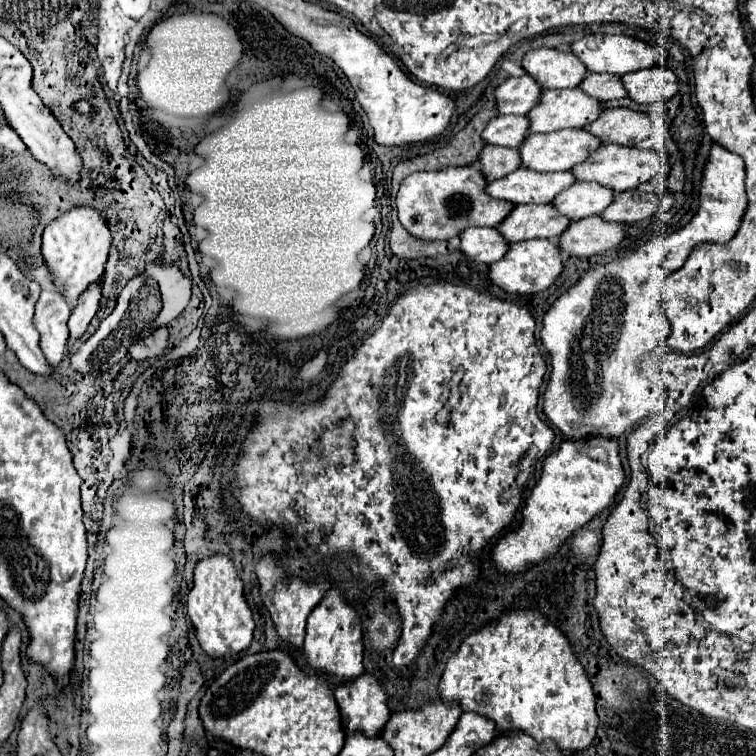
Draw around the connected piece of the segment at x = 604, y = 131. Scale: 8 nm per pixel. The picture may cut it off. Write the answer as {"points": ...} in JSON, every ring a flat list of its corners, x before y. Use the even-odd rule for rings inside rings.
{"points":[[605,108,595,122,585,126,585,130,603,144,637,146,649,136,651,120,647,114,629,108]]}

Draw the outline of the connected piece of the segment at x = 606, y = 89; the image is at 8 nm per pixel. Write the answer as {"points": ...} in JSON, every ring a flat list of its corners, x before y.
{"points":[[587,74,583,78,583,82,579,84,579,88,599,102,617,100,617,98,627,96,627,92,621,84,621,78,613,76,613,74]]}

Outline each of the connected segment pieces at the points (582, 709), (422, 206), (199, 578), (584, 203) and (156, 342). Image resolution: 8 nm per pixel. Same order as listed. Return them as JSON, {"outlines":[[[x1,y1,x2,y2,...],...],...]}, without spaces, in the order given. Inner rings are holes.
{"outlines":[[[533,610,509,612,497,622,481,628,463,640,457,654,447,662,439,682,439,696,447,704,457,702,463,712,477,712,495,722,497,734,525,732,543,742,549,738,565,754,577,754,591,746,599,718,595,714,595,694,581,662,575,658,569,640,547,618]],[[475,166,445,168,437,172,415,172,401,182,397,212,403,228,423,240,449,240,467,226,497,226,513,206,485,194,485,178]],[[211,556,195,568,195,582,187,596,187,614,195,626,195,636,203,652,211,658,235,656,253,642,253,616,243,598,243,584,227,556]],[[575,182,573,186,557,194,551,204,557,208,559,214,573,220,581,220,587,216,601,214,601,210,605,210,611,200,611,188,601,188,597,182]],[[165,326,153,330,147,338,135,342,131,348,129,348,129,354,131,358,135,360,147,360,147,358,155,358,155,356,161,356,163,350,167,348,167,338,169,338,169,332]]]}

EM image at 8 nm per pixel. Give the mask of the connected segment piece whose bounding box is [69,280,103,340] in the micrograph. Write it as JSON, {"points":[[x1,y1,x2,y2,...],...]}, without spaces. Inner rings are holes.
{"points":[[103,280,95,282,93,286,89,286,89,290,85,290,85,294,81,294,77,306,71,312,69,318,69,332,71,332,71,340,79,338,85,330,87,324,91,322,91,318,95,316,97,308,99,308,99,298,101,298,101,290,103,290]]}

